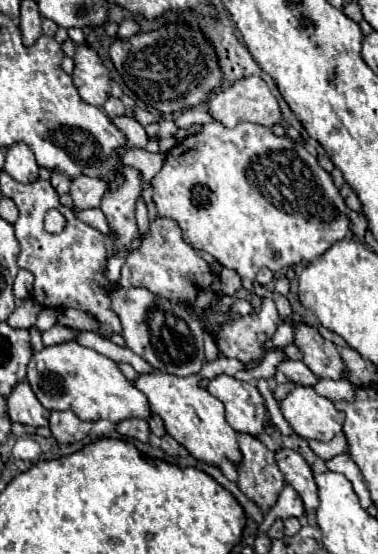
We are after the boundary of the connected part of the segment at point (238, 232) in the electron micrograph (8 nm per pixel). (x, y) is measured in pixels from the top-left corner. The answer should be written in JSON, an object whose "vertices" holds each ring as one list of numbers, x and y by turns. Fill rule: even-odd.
{"vertices":[[213,121,213,123,205,123,201,127,201,131,189,135,187,139,183,139,181,143,177,143,171,151,167,151,167,157,165,157,165,163,161,167,161,171,149,181,151,189,153,189,153,203,159,211,159,217,167,217,167,219,175,219,177,225,181,227,181,233,183,233,183,239,187,239,187,243,191,243,191,247,199,249,199,251,207,251,209,255,213,255,217,259,217,263,221,267,227,267,227,269,233,269,237,271,237,275,241,277,241,283,243,287,251,293,251,307,253,307,253,313,259,313,259,307,263,303,263,297,255,295,253,291,253,285,255,285,255,275,263,269,263,267,269,267,271,271,279,271,283,267,289,267,289,265,297,265,297,263,303,263,303,261,313,261,315,257,323,255,333,243,337,243,339,239,345,239,345,237,351,237,353,233,349,231,349,209,343,201,343,197,339,195,339,189,333,185,333,179,331,175,319,165,317,157,313,157,301,143,295,143,293,139,289,137,277,137,273,135,271,129,263,127,263,125,255,125,255,123,239,123,237,127,233,129,227,129,223,127,221,123]]}

